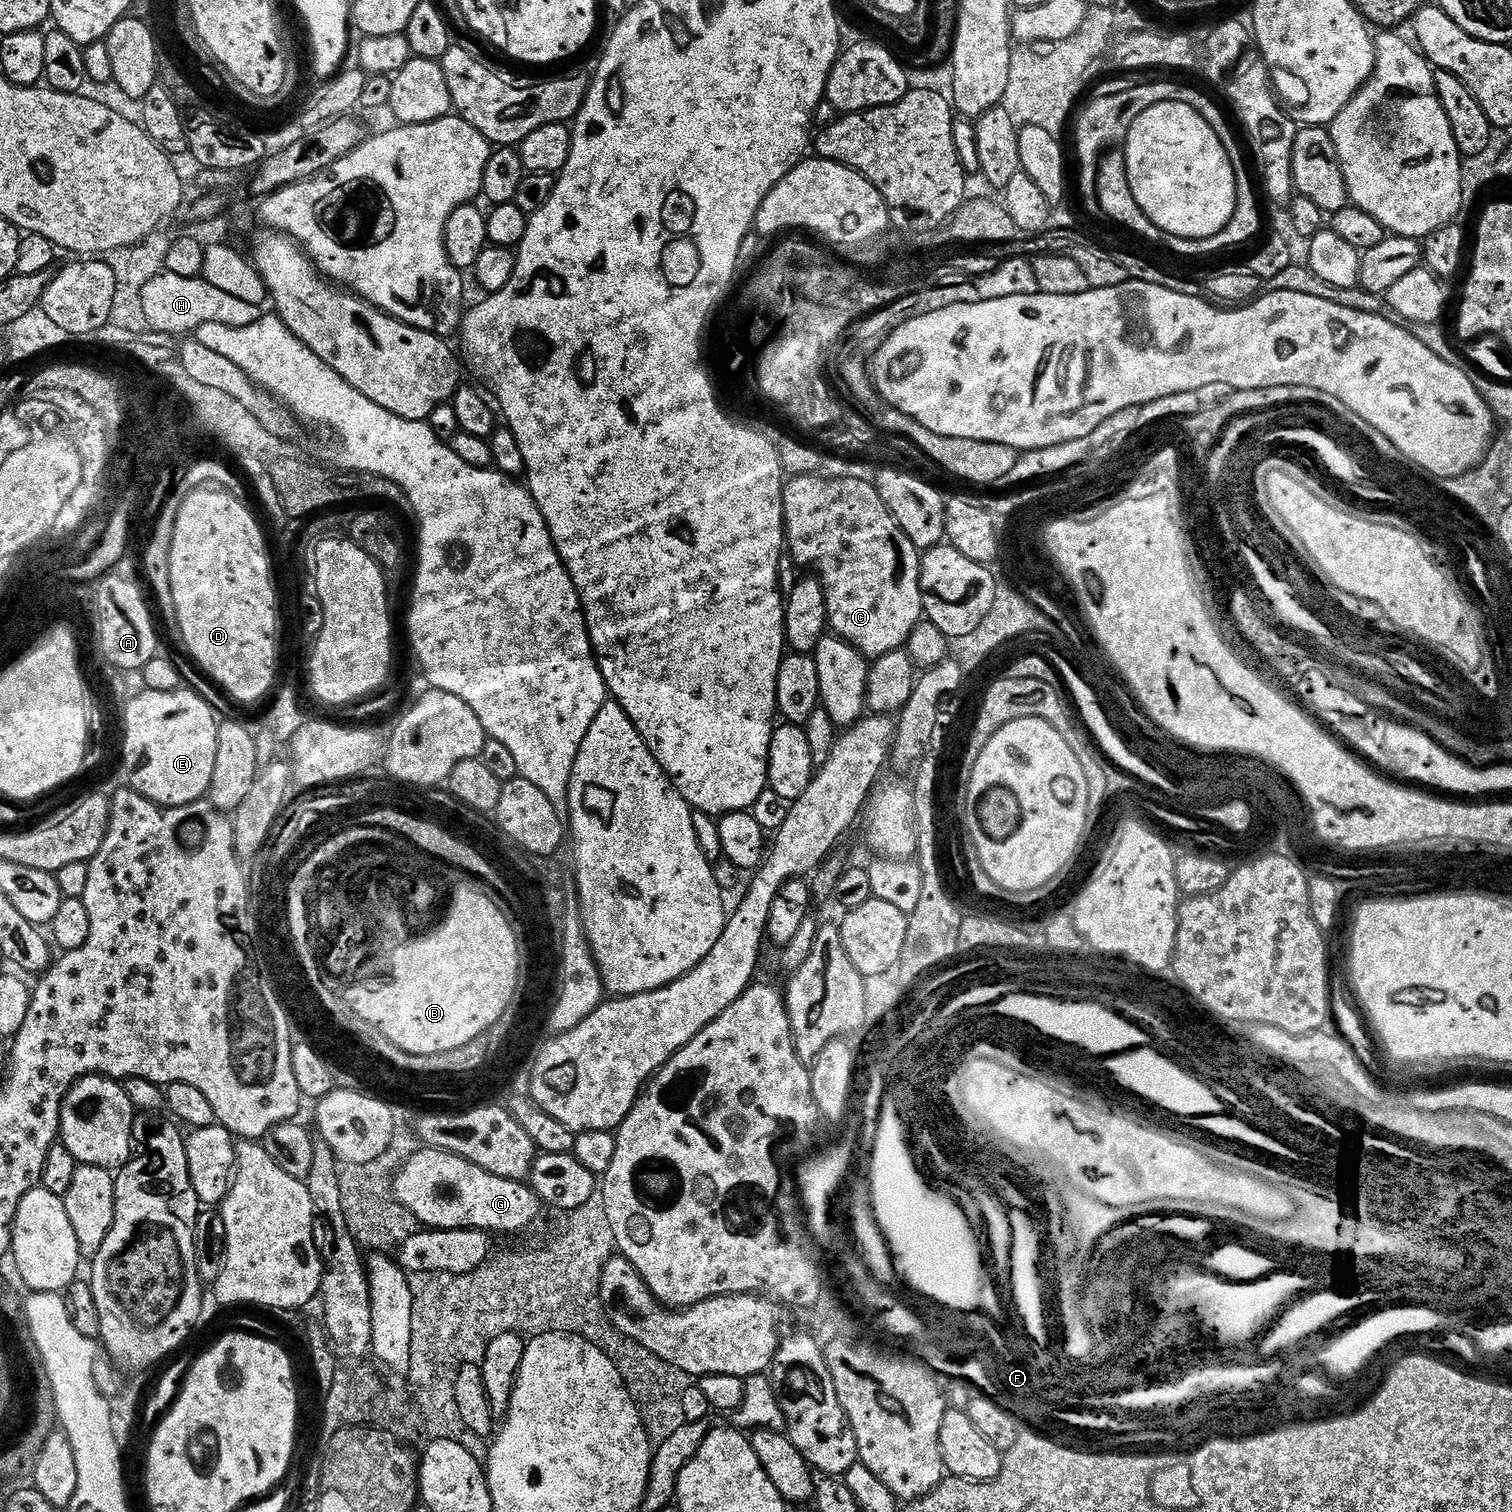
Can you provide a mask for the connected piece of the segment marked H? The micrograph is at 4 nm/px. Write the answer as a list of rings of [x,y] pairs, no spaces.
[[[167,270],[155,276],[143,287],[140,300],[146,314],[147,325],[162,334],[182,334],[181,336],[184,336],[201,328],[206,322],[212,321],[220,322],[231,328],[245,328],[264,317],[262,306],[239,300],[224,290],[215,288],[200,276],[194,279],[182,278],[181,275]]]

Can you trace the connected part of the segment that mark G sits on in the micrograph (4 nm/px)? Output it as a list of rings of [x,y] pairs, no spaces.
[[[421,1147],[394,1176],[394,1199],[421,1225],[432,1230],[473,1228],[475,1232],[524,1232],[540,1216],[542,1205],[527,1183],[498,1178],[466,1158],[444,1152],[441,1148]]]

